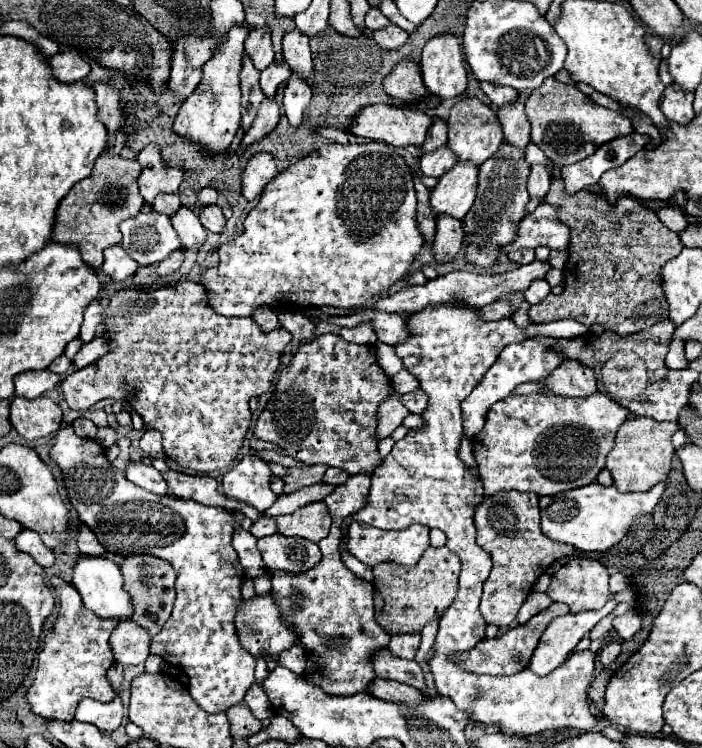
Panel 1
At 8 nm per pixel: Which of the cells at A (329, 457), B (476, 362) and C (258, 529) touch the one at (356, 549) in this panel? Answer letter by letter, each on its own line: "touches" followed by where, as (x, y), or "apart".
A: apart
B: touches (390, 529)
C: apart

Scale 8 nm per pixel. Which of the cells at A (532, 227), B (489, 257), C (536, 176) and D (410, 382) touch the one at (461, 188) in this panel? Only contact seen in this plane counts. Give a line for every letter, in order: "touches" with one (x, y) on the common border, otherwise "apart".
A: apart
B: touches (475, 194)
C: apart
D: apart

